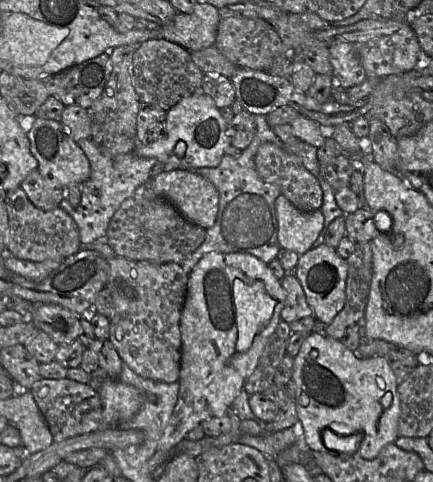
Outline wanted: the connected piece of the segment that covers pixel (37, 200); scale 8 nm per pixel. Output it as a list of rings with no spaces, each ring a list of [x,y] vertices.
[[[38,168],[33,170],[20,184],[29,200],[39,209],[50,211],[59,207],[66,198],[66,190],[50,186]]]

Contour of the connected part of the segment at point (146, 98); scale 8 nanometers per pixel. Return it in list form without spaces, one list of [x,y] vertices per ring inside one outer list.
[[[163,38],[141,43],[133,60],[133,83],[140,102],[157,105],[169,111],[181,99],[202,91],[205,73],[195,64],[191,52]]]

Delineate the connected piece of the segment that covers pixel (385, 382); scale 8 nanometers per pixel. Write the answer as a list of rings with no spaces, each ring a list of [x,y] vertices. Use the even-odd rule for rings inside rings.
[[[312,332],[304,340],[294,357],[293,373],[289,384],[290,394],[296,403],[298,429],[302,443],[311,452],[326,449],[338,452],[355,452],[364,459],[374,459],[398,436],[400,399],[397,382],[390,361],[384,357],[357,357],[340,340],[323,332]],[[362,434],[362,440],[353,449],[331,448],[337,437]]]

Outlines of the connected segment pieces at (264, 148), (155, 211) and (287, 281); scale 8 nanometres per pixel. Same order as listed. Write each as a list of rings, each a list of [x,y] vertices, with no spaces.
[[[264,142],[259,146],[254,162],[260,178],[267,183],[278,186],[281,194],[298,210],[313,212],[321,208],[323,203],[322,188],[316,177],[304,167],[298,156],[275,143]]]
[[[152,179],[140,185],[110,220],[105,240],[116,256],[155,264],[182,264],[205,240],[206,230],[188,221],[168,200],[158,196]]]
[[[294,274],[285,275],[281,279],[281,285],[287,294],[281,311],[282,321],[289,324],[313,315],[313,309],[308,305],[303,288]]]

